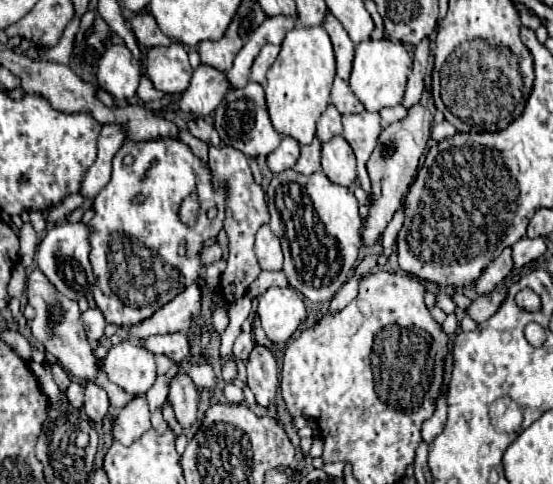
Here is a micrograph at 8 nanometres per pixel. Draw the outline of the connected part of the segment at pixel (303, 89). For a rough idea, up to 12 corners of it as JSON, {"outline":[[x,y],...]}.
{"outline":[[295,27],[267,71],[279,135],[309,145],[329,105],[333,47]]}

